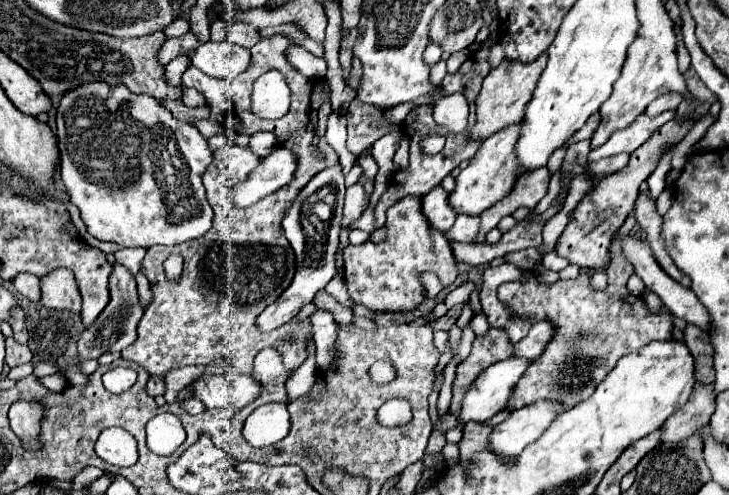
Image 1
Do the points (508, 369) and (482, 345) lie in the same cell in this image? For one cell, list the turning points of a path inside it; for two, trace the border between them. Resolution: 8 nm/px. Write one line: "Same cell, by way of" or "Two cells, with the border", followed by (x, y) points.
Two cells, with the border (463, 402), (471, 384), (475, 382), (479, 374), (483, 373), (483, 370), (514, 355)

